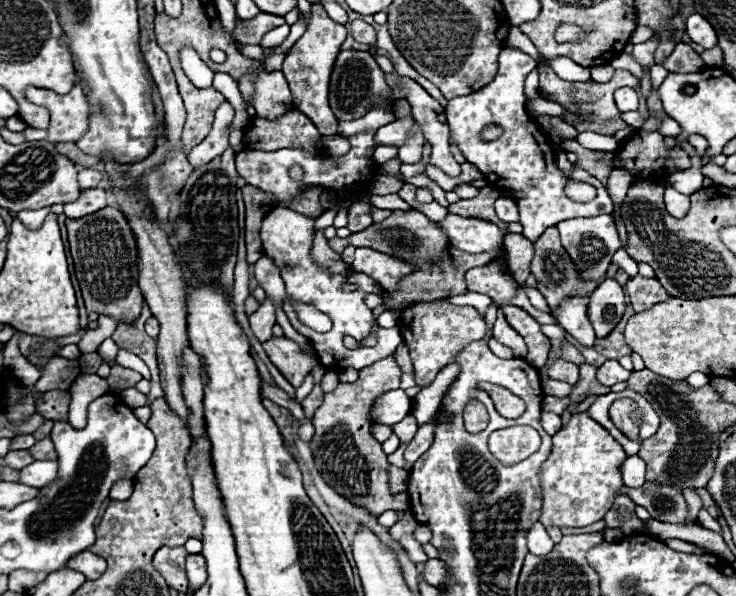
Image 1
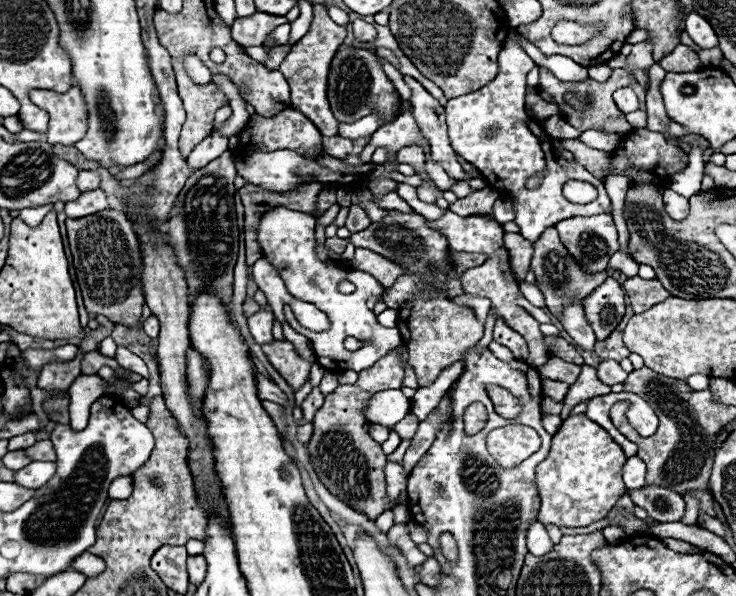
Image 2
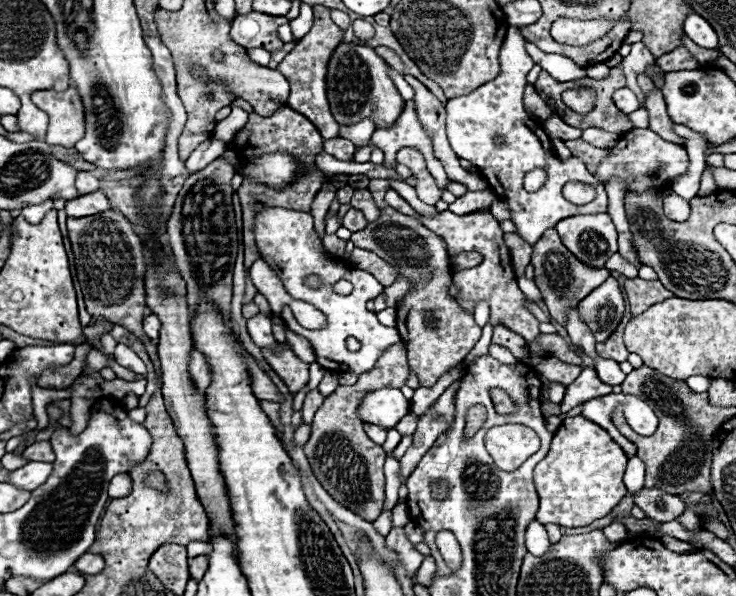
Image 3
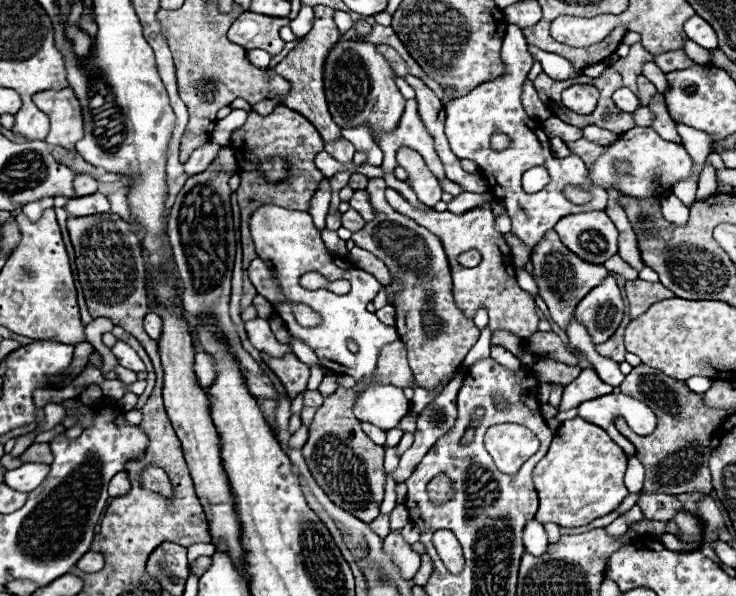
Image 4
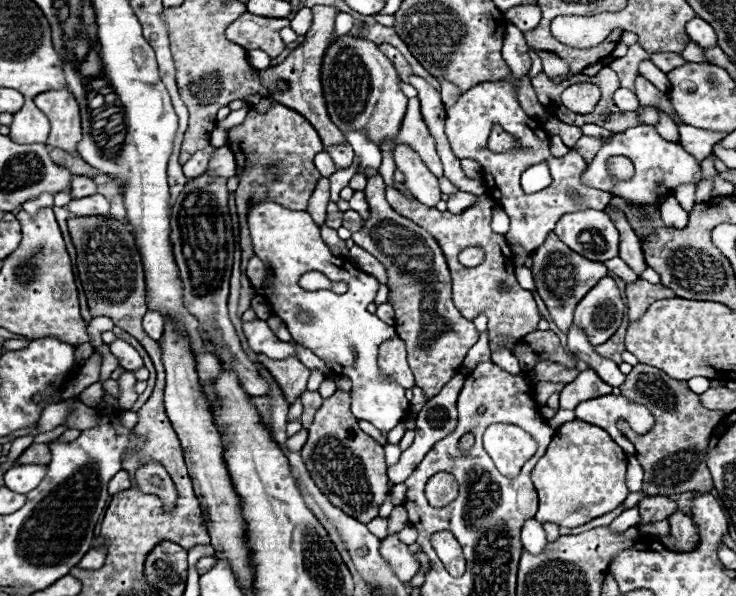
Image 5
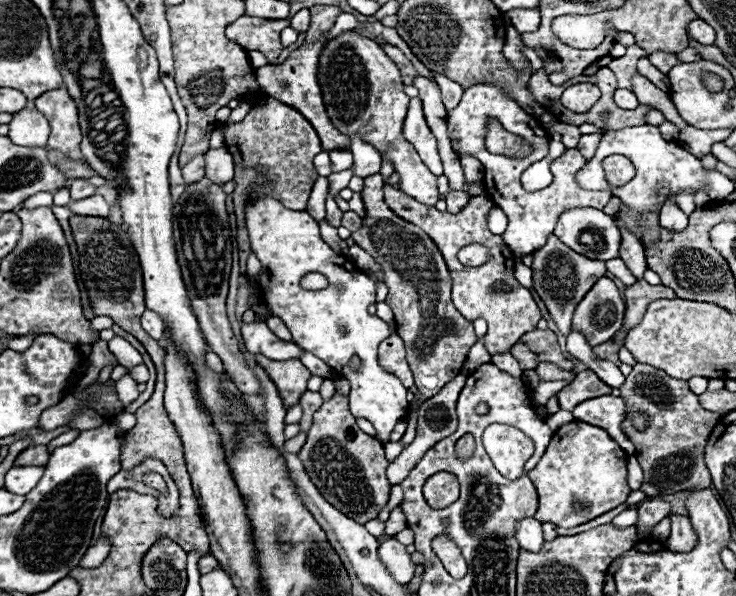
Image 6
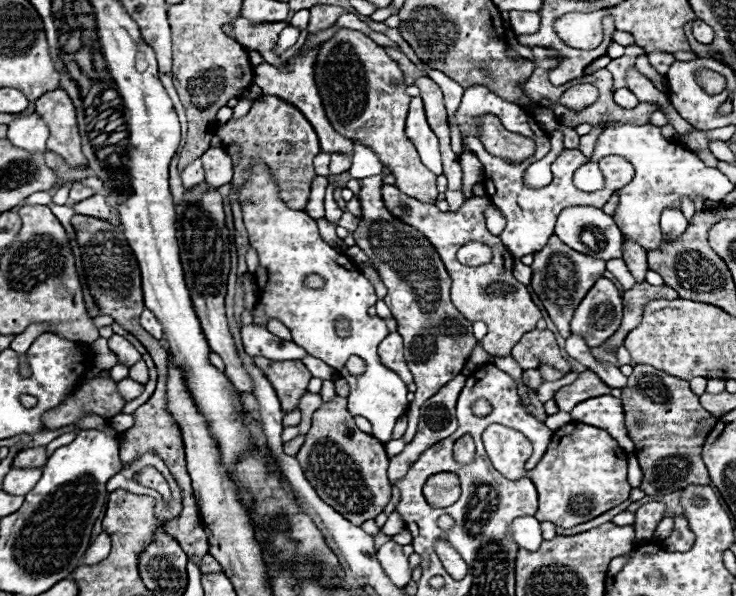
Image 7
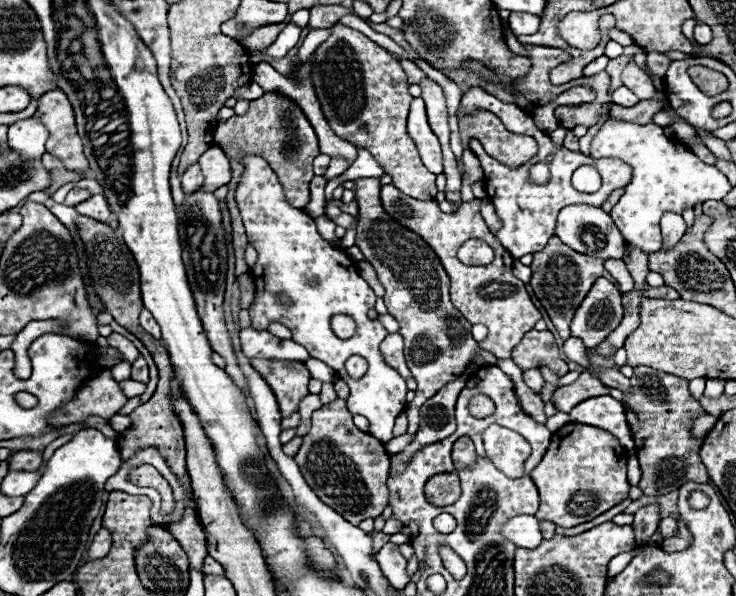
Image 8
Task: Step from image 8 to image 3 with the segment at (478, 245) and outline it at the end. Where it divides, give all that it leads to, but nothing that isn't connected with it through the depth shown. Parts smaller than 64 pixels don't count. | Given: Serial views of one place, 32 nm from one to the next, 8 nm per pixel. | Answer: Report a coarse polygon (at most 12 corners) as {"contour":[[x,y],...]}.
{"contour":[[462,252],[450,258],[450,270],[474,268],[482,256],[474,252]]}

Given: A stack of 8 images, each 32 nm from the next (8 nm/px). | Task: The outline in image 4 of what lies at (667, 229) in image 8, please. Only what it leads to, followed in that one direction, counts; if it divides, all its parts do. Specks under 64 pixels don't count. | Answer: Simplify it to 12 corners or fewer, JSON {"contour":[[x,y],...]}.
{"contour":[[670,192],[662,216],[672,224],[688,222],[688,208]]}

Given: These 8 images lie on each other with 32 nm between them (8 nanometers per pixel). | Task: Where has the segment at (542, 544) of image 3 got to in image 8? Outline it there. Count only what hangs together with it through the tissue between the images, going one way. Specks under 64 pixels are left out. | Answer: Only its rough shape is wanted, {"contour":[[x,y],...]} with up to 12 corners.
{"contour":[[514,516],[500,534],[518,548],[536,548],[542,540],[538,520]]}

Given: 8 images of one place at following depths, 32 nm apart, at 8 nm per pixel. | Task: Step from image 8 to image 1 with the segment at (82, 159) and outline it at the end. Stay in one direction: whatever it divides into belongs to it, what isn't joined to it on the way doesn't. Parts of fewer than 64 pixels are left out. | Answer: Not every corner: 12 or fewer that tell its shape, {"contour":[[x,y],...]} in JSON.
{"contour":[[78,84],[64,96],[28,88],[50,110],[48,142],[78,142],[88,102]]}

